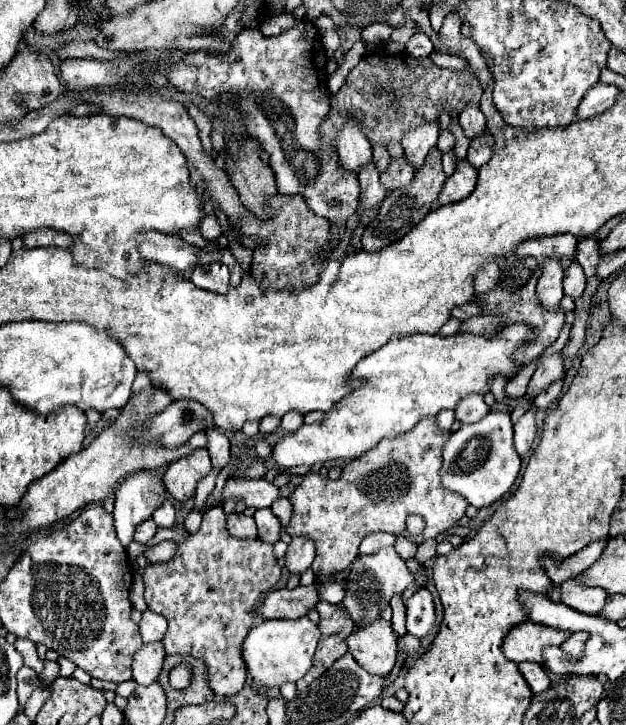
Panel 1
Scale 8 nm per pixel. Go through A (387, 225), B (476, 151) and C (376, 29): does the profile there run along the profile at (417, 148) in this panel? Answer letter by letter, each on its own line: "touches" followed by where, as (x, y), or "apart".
A: touches (425, 157)
B: apart
C: apart

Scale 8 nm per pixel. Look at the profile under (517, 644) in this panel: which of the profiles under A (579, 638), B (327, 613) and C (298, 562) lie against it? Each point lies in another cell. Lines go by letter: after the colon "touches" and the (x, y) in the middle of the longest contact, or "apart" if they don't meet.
A: touches (565, 639)
B: apart
C: apart

